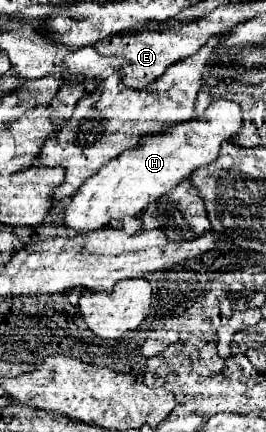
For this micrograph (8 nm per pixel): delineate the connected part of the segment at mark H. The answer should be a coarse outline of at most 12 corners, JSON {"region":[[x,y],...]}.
{"region":[[217,99],[203,117],[141,137],[79,187],[79,233],[141,213],[241,129]]}

